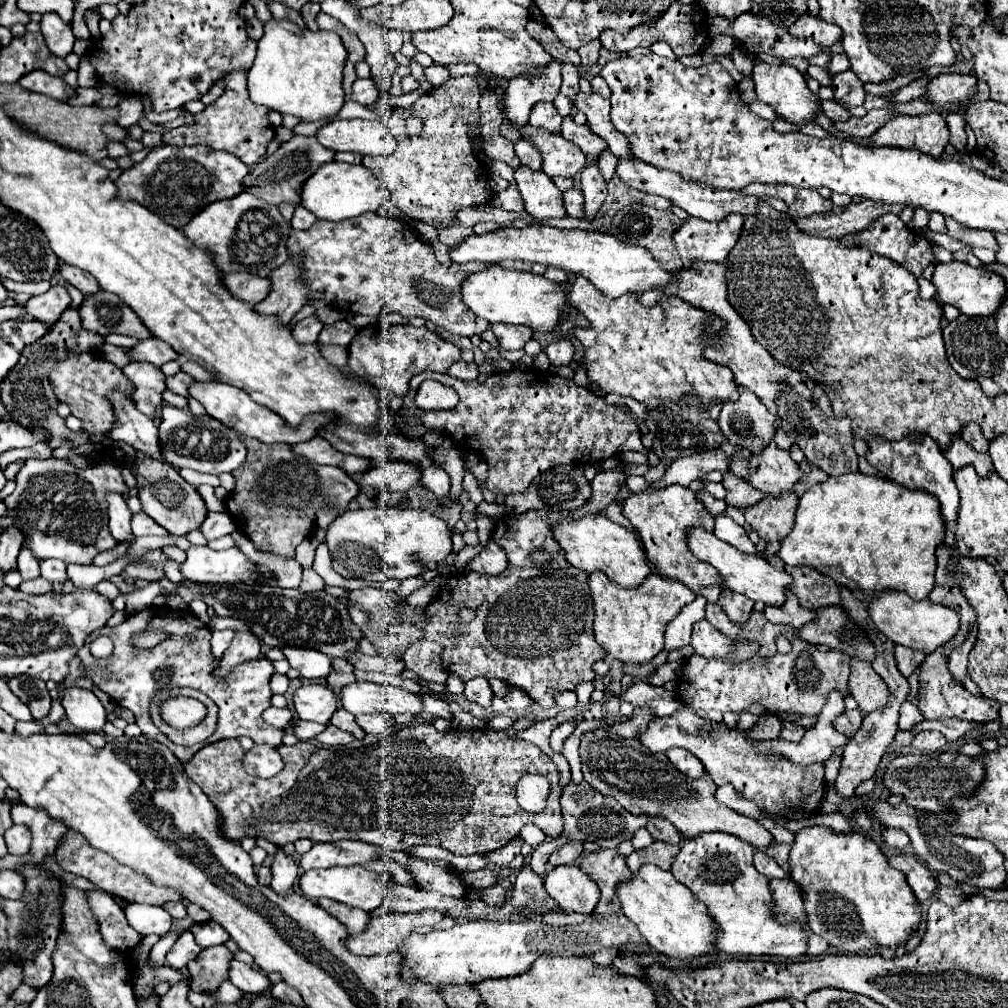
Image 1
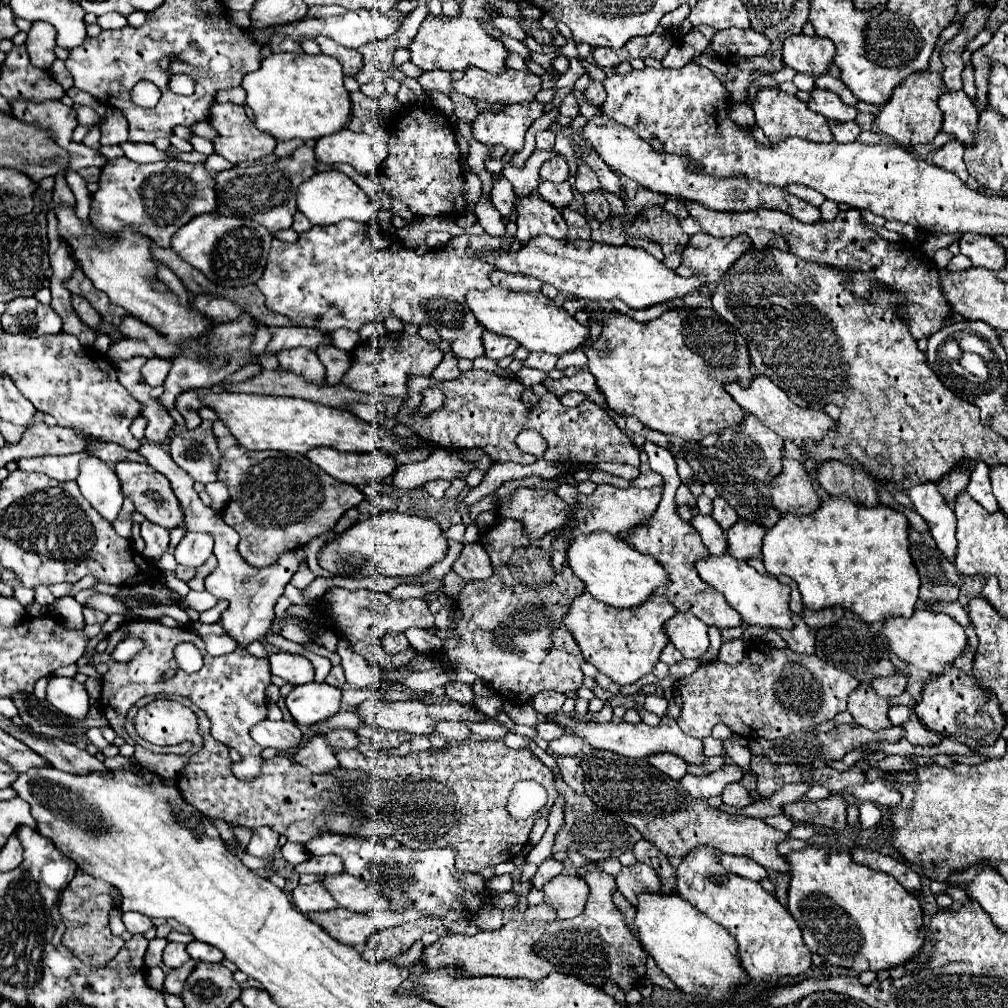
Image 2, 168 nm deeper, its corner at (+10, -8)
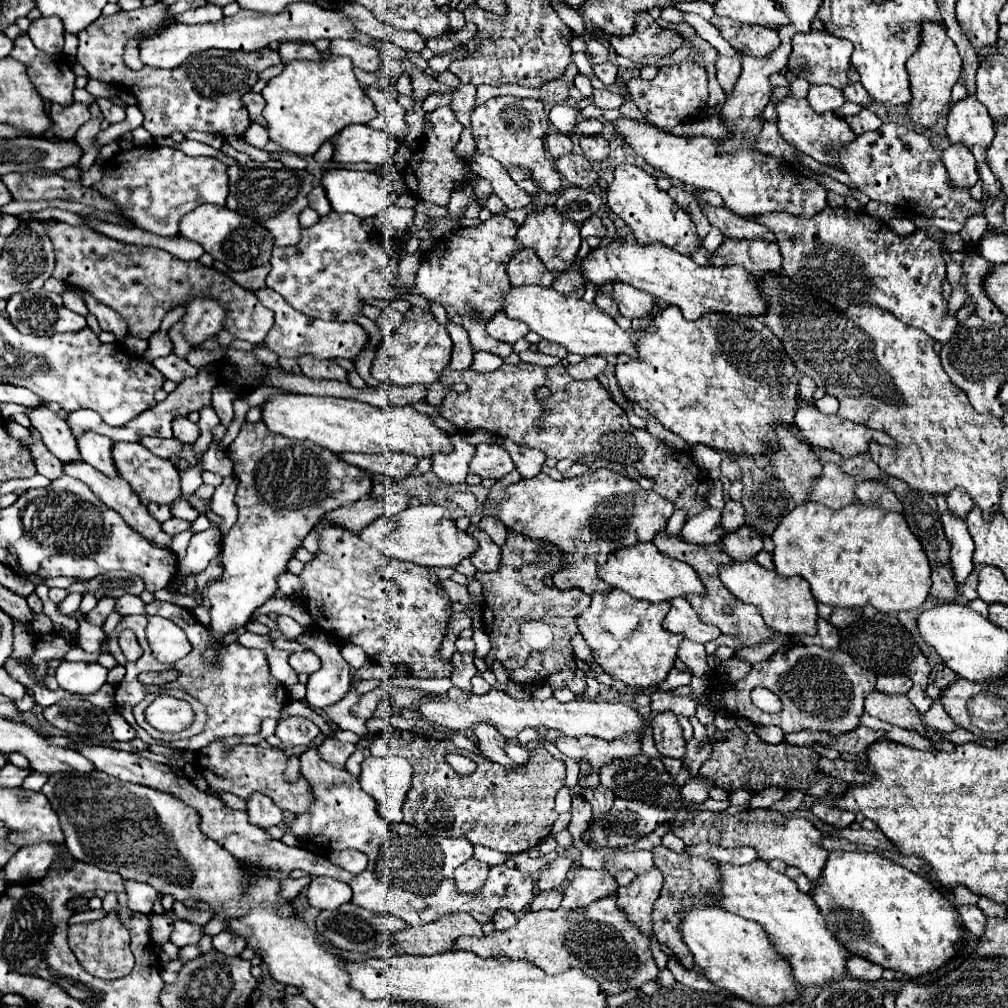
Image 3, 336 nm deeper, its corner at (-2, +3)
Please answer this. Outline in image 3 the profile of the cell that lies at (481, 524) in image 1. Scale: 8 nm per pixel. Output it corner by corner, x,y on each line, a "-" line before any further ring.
478,444
476,456
472,456
470,472
482,478
502,478
514,470
510,454
498,444

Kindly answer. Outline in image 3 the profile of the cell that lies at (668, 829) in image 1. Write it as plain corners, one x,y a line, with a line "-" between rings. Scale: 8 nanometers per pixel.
658,844
652,848
654,854
654,866
664,874
664,888
660,892
660,898
654,904
654,912
652,912
652,920
654,920
654,934
658,938
660,944
664,944
668,950
672,950
672,954
680,960
680,964
684,968
696,970
694,960
690,950
686,948
686,944
680,938
678,932
678,924
680,924
680,912
684,908
690,908
694,902
706,904
706,906
720,906
720,882
718,880
718,870
716,864
698,856
688,856
688,854
676,854
670,848

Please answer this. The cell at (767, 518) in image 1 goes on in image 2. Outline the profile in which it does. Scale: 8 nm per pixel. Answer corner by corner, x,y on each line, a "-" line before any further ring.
738,521
726,533
728,539
728,555
748,561
752,557
762,557
762,537
766,535
764,527
756,527
754,523

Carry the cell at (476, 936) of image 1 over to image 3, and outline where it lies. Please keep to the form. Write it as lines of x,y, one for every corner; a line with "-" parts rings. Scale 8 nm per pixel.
606,896
596,902
592,902
584,910
572,910
566,912
564,908
558,910
538,910
538,912
522,912
518,916
518,924
510,930
494,930
482,938
474,936
460,936
454,942
456,950
472,950
478,956
508,956
508,958
526,958
532,964
540,966
546,974
560,974
568,968
582,968
588,976
592,976
600,988
606,994
618,994
624,990
640,988
644,982
656,980
658,966
650,952
650,940
644,936
618,908
616,908
616,896

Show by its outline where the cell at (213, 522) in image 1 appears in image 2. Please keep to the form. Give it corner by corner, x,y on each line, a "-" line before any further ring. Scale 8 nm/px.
186,531
182,541
174,549
176,563
186,567
200,567
212,555
212,547
214,547
214,541
208,533

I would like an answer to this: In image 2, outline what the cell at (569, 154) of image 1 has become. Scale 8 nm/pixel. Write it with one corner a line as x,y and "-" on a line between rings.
556,155
552,157
550,161
546,161
542,167
540,167
540,179
544,181
552,181
552,183
562,183
562,181
568,181
568,163
564,157

